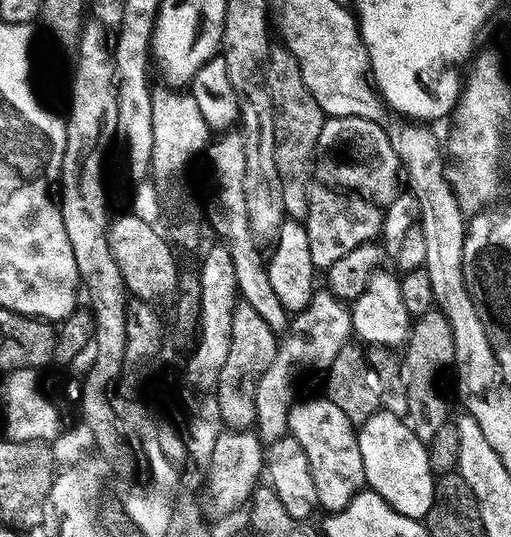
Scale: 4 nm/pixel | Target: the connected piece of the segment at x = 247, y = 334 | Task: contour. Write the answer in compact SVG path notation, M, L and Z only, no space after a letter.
M243 302L237 303L234 310L234 323L230 326L230 350L226 363L222 365L222 374L218 374L216 391L216 412L219 423L228 430L248 430L255 425L256 407L254 406L254 390L258 386L258 378L266 374L270 362L274 362L278 347L277 333L272 332L264 318L254 311L254 306Z

